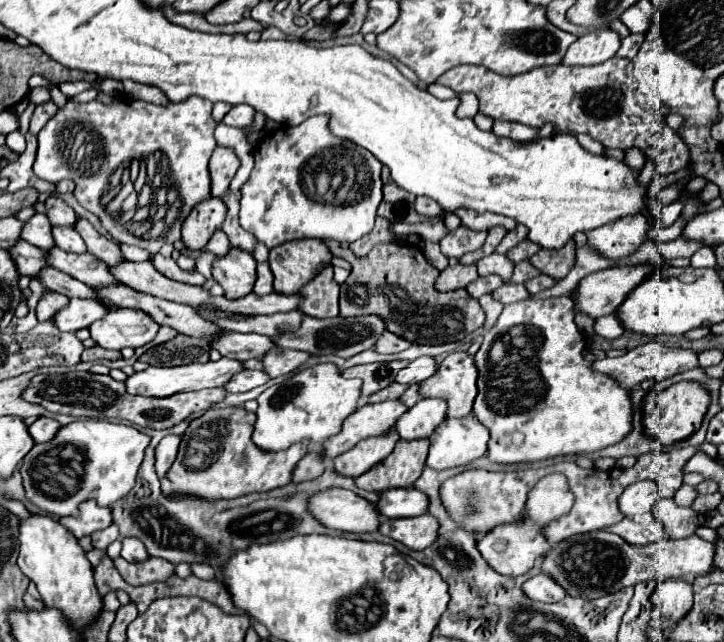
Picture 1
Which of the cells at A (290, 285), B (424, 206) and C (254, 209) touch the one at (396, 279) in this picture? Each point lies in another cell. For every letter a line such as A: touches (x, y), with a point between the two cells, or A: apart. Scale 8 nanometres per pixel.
A: touches (328, 249)
B: apart
C: touches (332, 239)

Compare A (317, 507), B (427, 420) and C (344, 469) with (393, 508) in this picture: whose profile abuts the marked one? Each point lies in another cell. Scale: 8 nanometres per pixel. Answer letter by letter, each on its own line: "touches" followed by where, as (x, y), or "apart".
A: touches (376, 511)
B: apart
C: apart

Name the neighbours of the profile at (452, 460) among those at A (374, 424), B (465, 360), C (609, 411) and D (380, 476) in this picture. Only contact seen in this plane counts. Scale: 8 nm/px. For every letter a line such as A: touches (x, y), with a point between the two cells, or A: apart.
A: apart
B: touches (459, 417)
C: touches (485, 426)
D: touches (428, 451)

